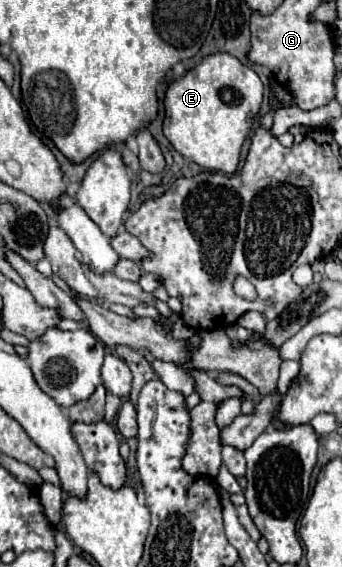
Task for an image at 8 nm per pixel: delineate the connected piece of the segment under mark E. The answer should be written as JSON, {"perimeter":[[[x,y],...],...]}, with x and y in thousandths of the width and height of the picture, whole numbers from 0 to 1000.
{"perimeter":[[[661,92],[614,95],[538,138],[509,141],[491,152],[480,173],[480,240],[515,268],[579,293],[684,307],[702,286],[708,254],[731,240],[743,208],[760,198],[766,173],[772,152],[737,120]]]}

